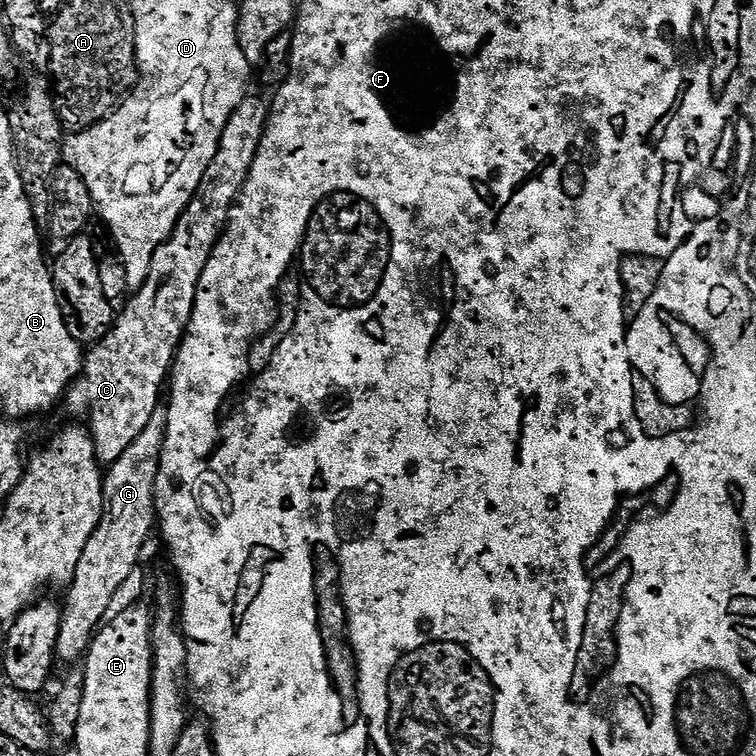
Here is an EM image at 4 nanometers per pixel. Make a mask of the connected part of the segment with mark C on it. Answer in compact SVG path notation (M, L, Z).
M249 94L236 107L234 114L230 114L230 122L226 122L226 130L222 130L222 138L218 142L218 154L214 154L214 162L210 162L194 198L178 218L171 238L156 248L146 282L141 288L135 289L133 296L136 297L121 312L119 309L108 333L97 344L91 345L90 351L84 357L83 372L77 376L75 384L66 393L69 410L76 416L88 415L89 422L87 421L86 427L92 433L96 458L101 465L107 466L122 458L130 442L134 442L134 438L138 438L138 434L142 434L142 430L150 426L150 418L154 418L154 414L161 407L160 387L163 384L165 387L169 379L172 361L176 359L176 349L180 347L180 340L188 329L202 270L206 270L206 262L224 233L230 210L250 174L250 166L258 154L258 146L266 130L269 111L269 105L265 101L263 104L255 94Z

